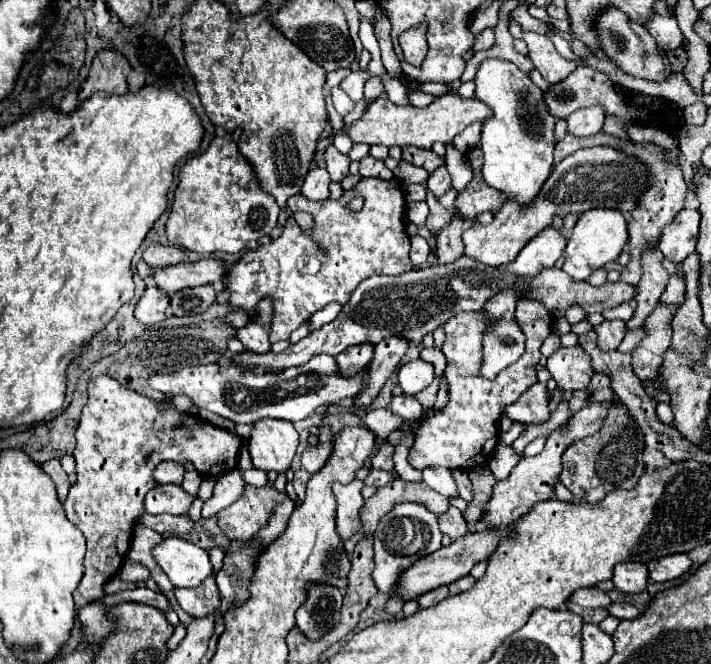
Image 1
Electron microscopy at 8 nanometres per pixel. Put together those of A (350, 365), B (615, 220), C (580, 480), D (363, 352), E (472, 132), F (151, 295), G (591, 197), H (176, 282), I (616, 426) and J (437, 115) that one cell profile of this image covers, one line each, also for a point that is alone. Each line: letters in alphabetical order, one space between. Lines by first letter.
A D
B
C I
E
F
G
H
J

